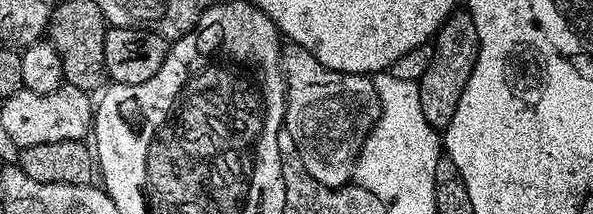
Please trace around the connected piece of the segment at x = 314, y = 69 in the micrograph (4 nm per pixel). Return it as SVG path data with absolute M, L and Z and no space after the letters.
M291 43L283 46L280 62L288 82L284 128L290 131L290 139L294 139L294 147L298 147L306 171L310 171L318 183L326 183L328 187L338 189L341 185L349 184L353 180L356 152L363 147L364 140L380 117L378 91L375 90L373 78L363 73L343 73L322 67L322 63L318 63L310 51Z

